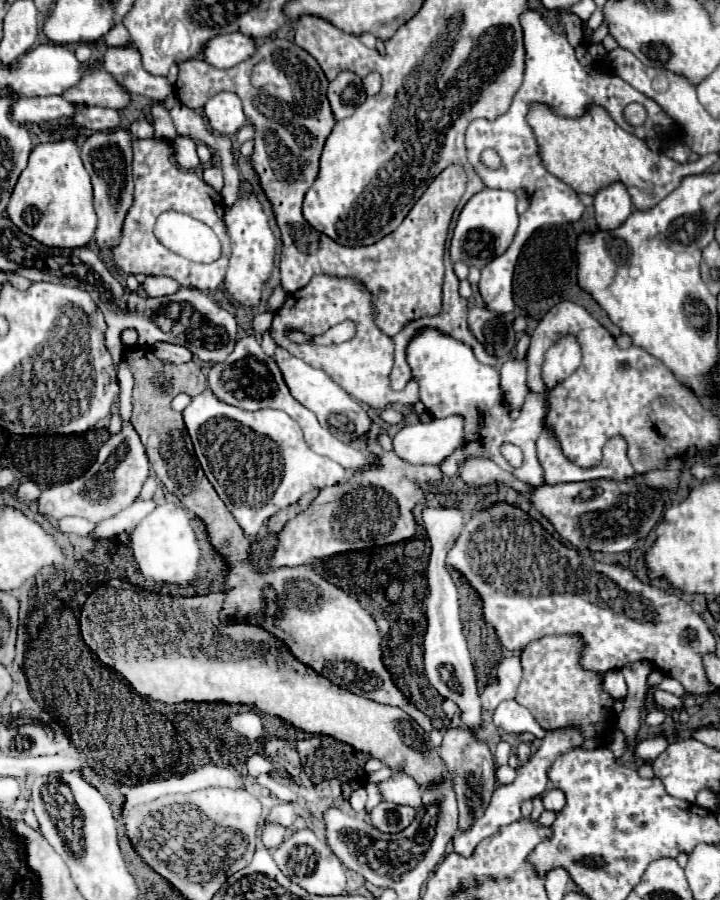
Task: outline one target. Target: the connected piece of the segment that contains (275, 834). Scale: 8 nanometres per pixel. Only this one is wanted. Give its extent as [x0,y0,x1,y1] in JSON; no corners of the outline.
[261,824,285,848]

